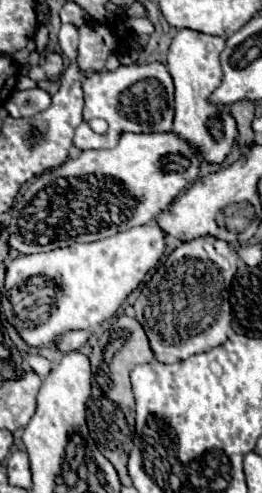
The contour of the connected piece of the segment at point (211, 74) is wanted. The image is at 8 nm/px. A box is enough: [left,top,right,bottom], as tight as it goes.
[167,29,237,163]

